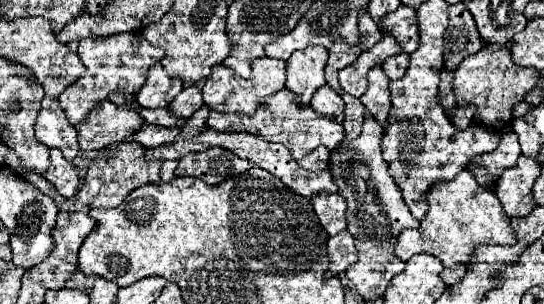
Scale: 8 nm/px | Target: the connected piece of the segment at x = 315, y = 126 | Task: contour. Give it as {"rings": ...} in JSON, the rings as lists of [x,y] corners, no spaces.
{"rings":[[[282,89],[282,91],[266,97],[266,101],[262,101],[262,105],[258,105],[254,115],[214,113],[214,111],[210,111],[208,125],[214,131],[250,133],[250,135],[262,137],[264,141],[282,143],[282,145],[286,145],[290,149],[294,159],[304,157],[306,153],[314,151],[318,145],[324,145],[326,149],[334,149],[334,145],[338,145],[338,141],[344,139],[344,127],[340,123],[336,123],[334,117],[328,119],[326,115],[316,113],[312,107],[300,107],[300,99],[288,89]]]}

